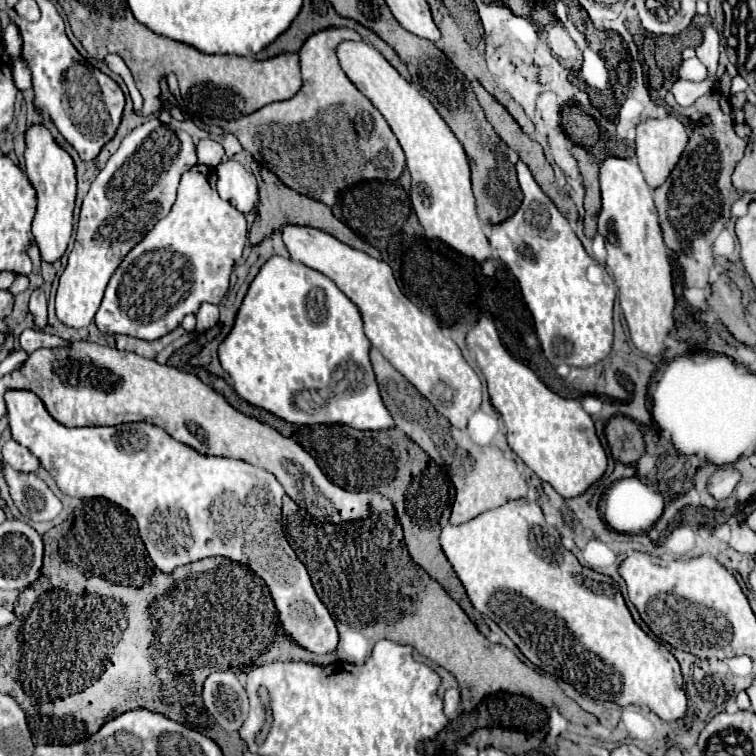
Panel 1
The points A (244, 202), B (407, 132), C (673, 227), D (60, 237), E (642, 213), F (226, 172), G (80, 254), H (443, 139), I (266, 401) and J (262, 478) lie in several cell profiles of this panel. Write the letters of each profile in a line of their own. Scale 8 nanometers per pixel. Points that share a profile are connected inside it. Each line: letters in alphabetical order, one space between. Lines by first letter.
A F
B H
C
D
E
G
I
J

